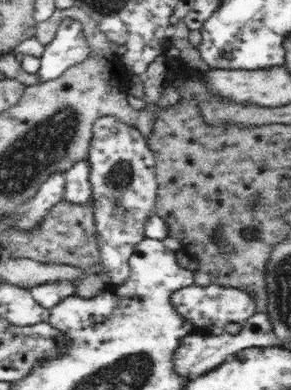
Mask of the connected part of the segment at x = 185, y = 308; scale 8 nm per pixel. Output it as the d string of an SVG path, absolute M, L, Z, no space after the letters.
M196 282L192 286L186 286L186 288L177 290L171 296L170 301L183 319L193 325L194 334L204 336L220 336L224 334L227 324L242 324L257 313L254 299L246 291L234 287L218 286L214 283L200 286Z

